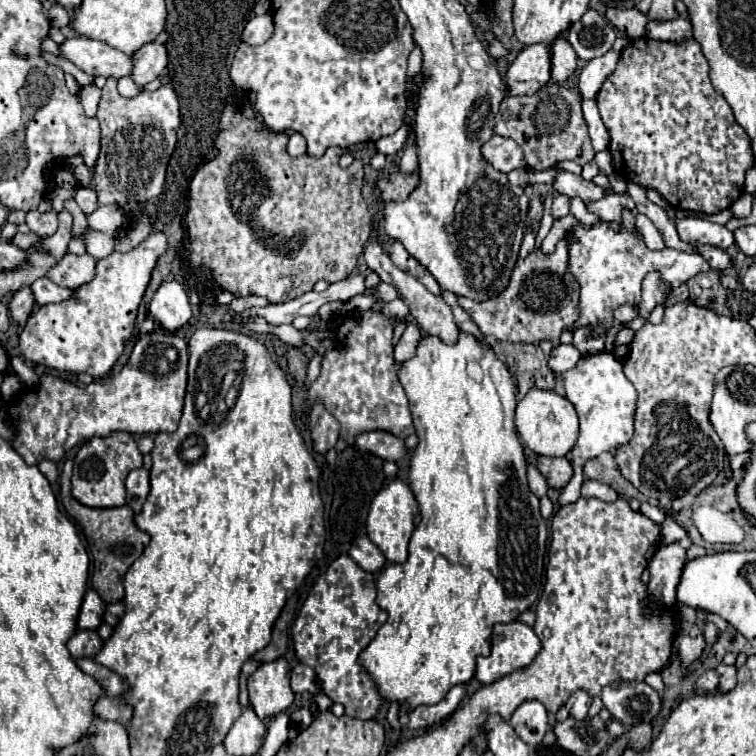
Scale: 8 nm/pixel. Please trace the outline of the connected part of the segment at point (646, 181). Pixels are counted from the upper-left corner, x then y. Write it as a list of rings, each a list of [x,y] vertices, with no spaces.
[[[650,38],[632,40],[618,60],[616,70],[596,96],[600,116],[610,132],[610,154],[614,172],[624,180],[658,190],[670,206],[694,212],[718,212],[732,206],[744,192],[744,176],[754,166],[750,138],[734,120],[732,108],[710,84],[710,64],[700,44],[690,38],[682,44],[658,42]]]

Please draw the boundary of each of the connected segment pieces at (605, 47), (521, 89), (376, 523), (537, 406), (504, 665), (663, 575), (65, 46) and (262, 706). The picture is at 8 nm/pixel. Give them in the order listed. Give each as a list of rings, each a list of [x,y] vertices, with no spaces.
[[[588,10],[570,26],[570,38],[574,38],[574,50],[578,58],[592,60],[612,48],[616,32],[604,16],[600,16],[596,10]]]
[[[554,42],[532,44],[516,56],[506,72],[508,94],[534,94],[542,86],[546,86],[546,82],[550,82],[552,44]]]
[[[400,480],[390,482],[384,490],[380,490],[370,504],[368,520],[366,520],[366,530],[368,538],[382,550],[388,562],[404,562],[408,558],[408,540],[414,530],[414,514],[418,512],[418,502],[410,490]]]
[[[532,388],[516,406],[516,428],[532,452],[542,456],[566,456],[578,440],[578,414],[572,402],[554,390]]]
[[[518,620],[510,624],[496,624],[492,628],[492,652],[488,658],[476,658],[474,676],[482,684],[496,682],[530,666],[540,648],[540,640],[530,626]]]
[[[680,542],[662,544],[648,564],[648,570],[652,574],[648,590],[660,606],[672,606],[676,602],[676,586],[680,582],[684,564],[686,548]]]
[[[84,36],[66,38],[60,46],[60,56],[74,62],[80,70],[90,76],[130,76],[132,58],[100,40],[90,40]]]
[[[278,658],[274,662],[264,662],[254,674],[248,678],[250,706],[260,718],[270,718],[282,710],[286,710],[294,692],[290,688],[290,664],[286,658]]]

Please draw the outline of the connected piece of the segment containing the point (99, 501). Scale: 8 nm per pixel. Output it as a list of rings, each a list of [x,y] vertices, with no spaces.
[[[114,432],[108,438],[94,438],[84,442],[74,456],[72,474],[72,496],[90,508],[110,508],[126,504],[124,480],[128,472],[142,468],[142,454],[138,450],[136,438],[128,432]]]

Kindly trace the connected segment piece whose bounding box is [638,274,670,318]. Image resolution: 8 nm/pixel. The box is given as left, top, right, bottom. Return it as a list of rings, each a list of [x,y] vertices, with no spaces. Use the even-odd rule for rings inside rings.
[[[648,274],[642,284],[642,302],[638,304],[638,316],[648,318],[656,304],[664,304],[664,300],[668,298],[668,292],[670,290],[664,286],[658,274]]]

